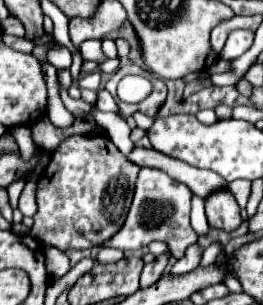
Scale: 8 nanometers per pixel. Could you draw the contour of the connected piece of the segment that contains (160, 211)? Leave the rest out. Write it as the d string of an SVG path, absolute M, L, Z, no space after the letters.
M143 168L139 172L137 184L135 184L135 196L129 208L129 214L125 218L125 224L117 234L113 234L109 240L105 240L101 246L119 248L123 252L127 250L139 250L155 240L165 242L171 248L171 254L179 260L185 256L185 250L197 242L197 234L189 224L189 212L191 212L191 190L173 178L169 178L161 170Z

